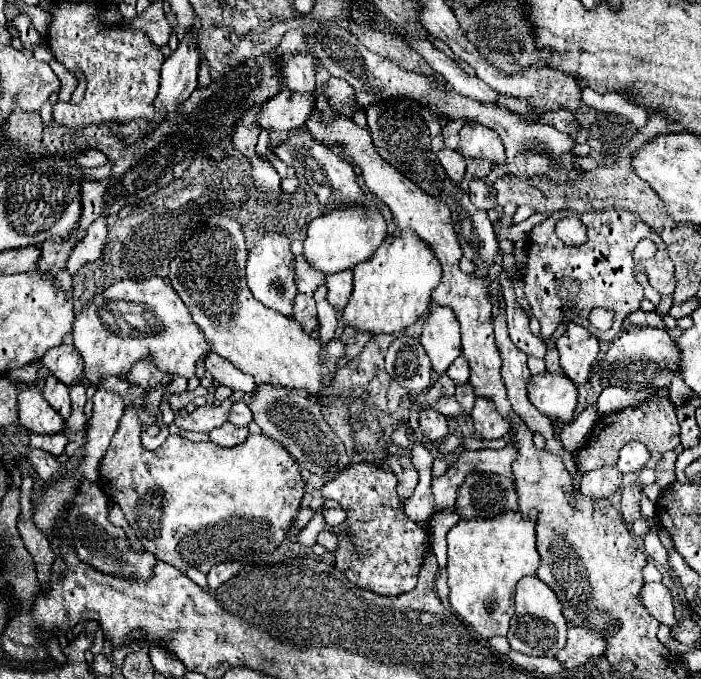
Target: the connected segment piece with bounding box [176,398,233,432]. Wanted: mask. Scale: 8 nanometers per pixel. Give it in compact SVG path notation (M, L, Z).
M228 398L222 404L202 404L198 406L188 418L178 416L176 424L184 430L194 430L194 432L210 432L212 428L218 428L228 420L228 412L232 408L233 402Z

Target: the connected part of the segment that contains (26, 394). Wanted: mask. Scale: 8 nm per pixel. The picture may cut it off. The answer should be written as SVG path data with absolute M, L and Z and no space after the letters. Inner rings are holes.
M26 386L18 392L18 420L34 434L60 434L64 432L64 418L44 400L38 386Z

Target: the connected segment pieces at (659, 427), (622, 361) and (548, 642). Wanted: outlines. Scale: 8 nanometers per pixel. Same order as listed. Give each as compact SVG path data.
M662 390L656 398L642 404L640 408L624 408L610 416L600 416L586 438L586 444L576 452L576 466L580 472L596 470L602 466L614 466L618 460L618 450L630 440L642 442L652 454L662 454L666 450L674 450L680 444L680 426L676 420L674 404L668 398L668 390Z
M626 322L626 334L616 338L606 354L592 366L592 374L598 374L600 380L606 380L610 386L622 388L670 388L672 372L678 370L680 354L672 344L672 338L666 330L660 328L638 328Z
M526 576L516 584L514 600L516 600L516 614L510 620L510 630L506 636L512 650L528 656L554 658L556 652L566 644L566 630L568 630L556 594L536 576Z

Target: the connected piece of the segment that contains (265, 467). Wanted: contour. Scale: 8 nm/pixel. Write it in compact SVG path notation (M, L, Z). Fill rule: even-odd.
M132 404L124 410L124 416L120 420L120 426L106 450L106 456L102 458L100 462L100 478L98 478L98 484L100 488L106 492L106 496L118 504L126 516L126 520L130 522L130 526L134 528L136 536L140 538L144 550L152 552L158 560L162 562L168 562L172 566L176 566L178 570L186 572L188 568L196 568L204 574L210 572L212 566L220 564L220 562L228 562L228 560L238 560L238 562L252 562L258 554L264 554L264 552L272 552L278 548L278 544L284 540L288 528L290 528L290 522L294 518L294 514L298 512L300 508L300 500L304 496L304 480L300 478L300 472L294 464L294 458L286 452L286 448L274 440L270 440L268 436L264 434L256 434L256 436L248 436L244 444L240 446L234 446L234 448L222 448L214 442L190 442L188 438L180 438L180 436L168 436L168 440L156 448L154 452L148 452L142 448L142 442L140 442L140 420L132 408Z

